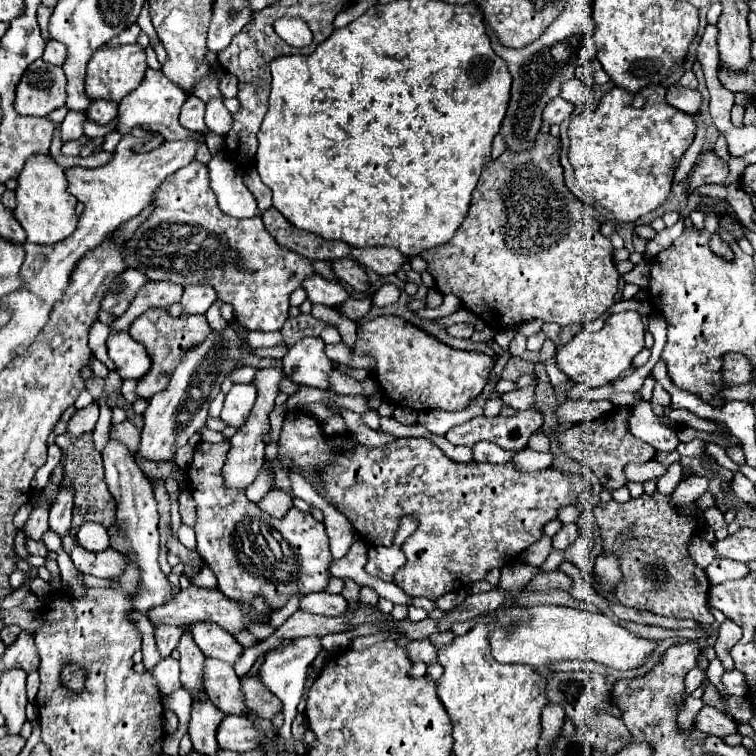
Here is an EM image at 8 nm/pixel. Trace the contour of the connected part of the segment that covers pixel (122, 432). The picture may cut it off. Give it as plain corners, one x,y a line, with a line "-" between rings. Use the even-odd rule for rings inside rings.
128,420
118,424
118,442
126,444
126,448
130,448
132,454
138,452
138,442
140,442
140,428
136,428
134,424
130,424

